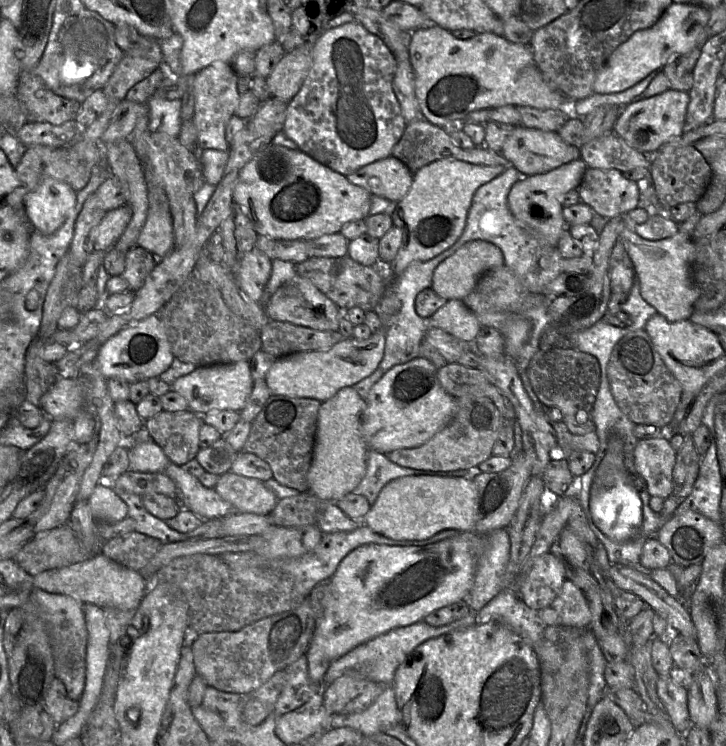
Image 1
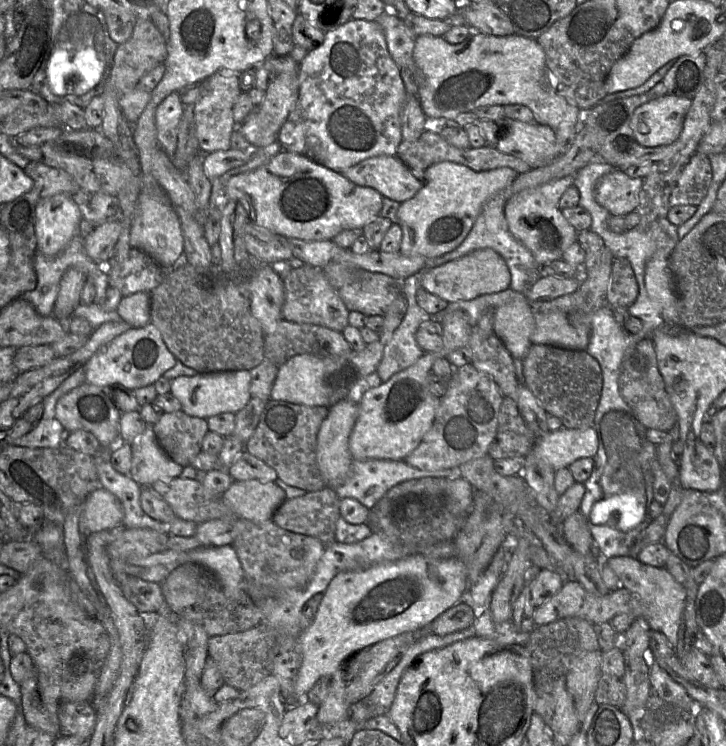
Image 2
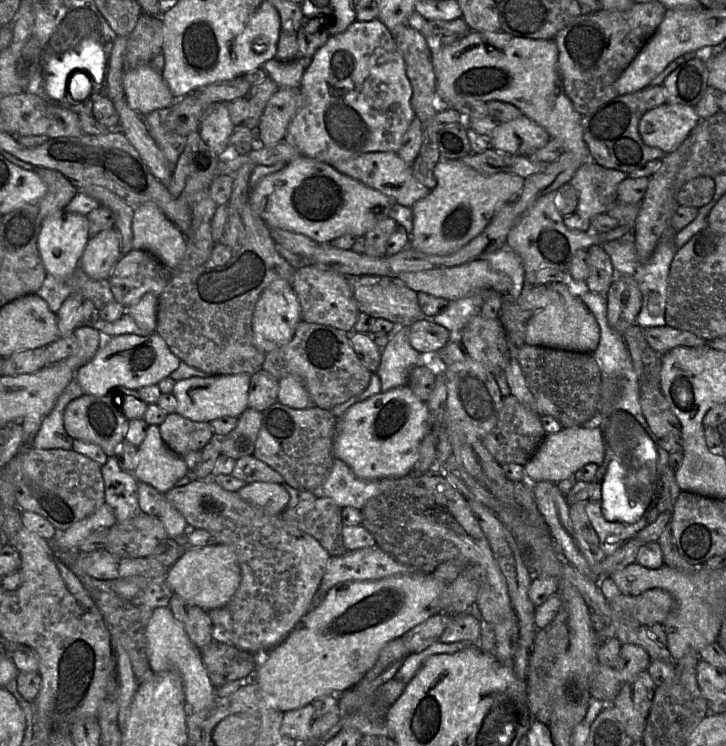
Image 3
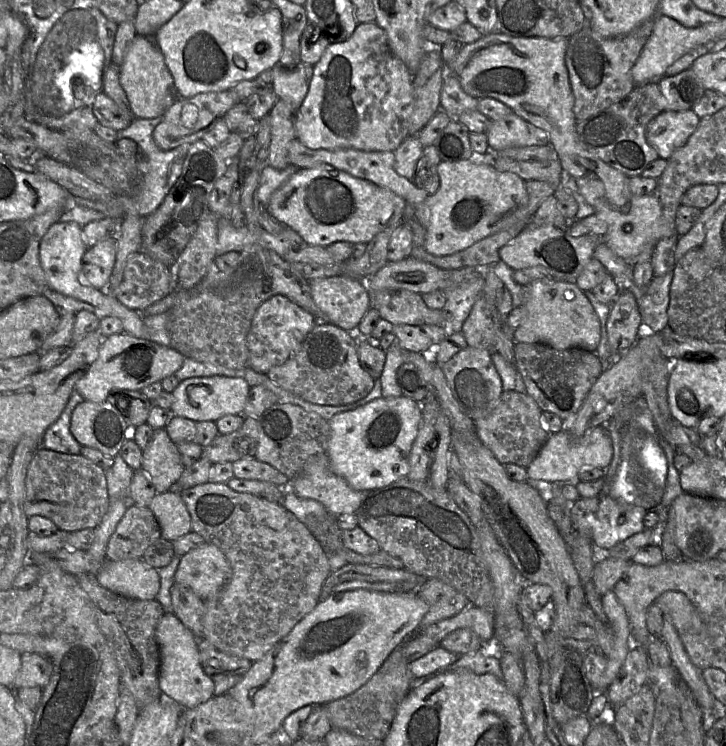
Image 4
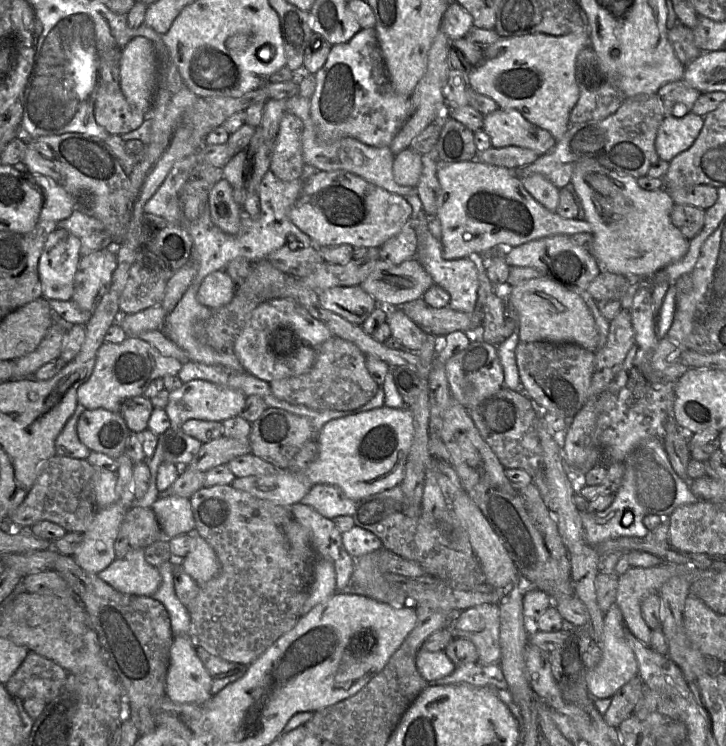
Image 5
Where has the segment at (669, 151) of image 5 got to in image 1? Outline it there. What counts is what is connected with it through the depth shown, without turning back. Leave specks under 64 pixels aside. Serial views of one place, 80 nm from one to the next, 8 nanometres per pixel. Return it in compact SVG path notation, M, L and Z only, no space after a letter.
M671 88L652 97L633 100L616 119L613 131L638 152L655 153L665 143L684 133L689 102L687 92Z

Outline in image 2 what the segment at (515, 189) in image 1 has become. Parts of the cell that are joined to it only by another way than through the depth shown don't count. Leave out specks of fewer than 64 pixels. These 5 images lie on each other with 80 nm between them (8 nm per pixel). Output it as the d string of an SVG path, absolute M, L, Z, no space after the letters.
M574 174L524 189L507 200L504 213L511 234L532 253L539 266L544 267L562 258L563 252L577 242L578 231L565 219L559 200L574 183Z

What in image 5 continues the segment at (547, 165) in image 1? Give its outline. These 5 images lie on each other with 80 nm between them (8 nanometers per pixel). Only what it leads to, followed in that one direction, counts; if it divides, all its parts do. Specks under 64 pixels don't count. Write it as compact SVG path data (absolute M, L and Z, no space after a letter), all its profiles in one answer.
M497 109L485 115L482 129L489 135L494 148L518 146L532 149L542 156L549 152L557 143L549 131L532 124L516 109Z

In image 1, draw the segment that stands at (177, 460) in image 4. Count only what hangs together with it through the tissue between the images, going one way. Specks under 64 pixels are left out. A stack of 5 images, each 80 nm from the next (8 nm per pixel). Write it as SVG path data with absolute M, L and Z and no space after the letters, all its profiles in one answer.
M152 439L135 444L129 450L129 470L133 472L163 472L170 460Z

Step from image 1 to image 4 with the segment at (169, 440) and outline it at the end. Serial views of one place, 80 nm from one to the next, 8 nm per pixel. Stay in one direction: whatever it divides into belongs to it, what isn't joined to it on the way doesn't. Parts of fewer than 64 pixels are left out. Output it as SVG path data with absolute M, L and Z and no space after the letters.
M171 416L164 429L174 444L193 442L205 447L219 435L214 421L194 421L178 416Z

